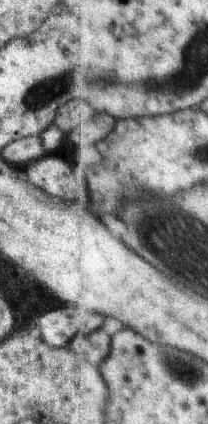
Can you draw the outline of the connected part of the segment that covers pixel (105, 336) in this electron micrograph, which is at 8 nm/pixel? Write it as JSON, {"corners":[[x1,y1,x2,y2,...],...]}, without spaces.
{"corners":[[112,329,99,330,89,336,75,336,69,348,79,356,89,356,93,364,103,364,112,352]]}

